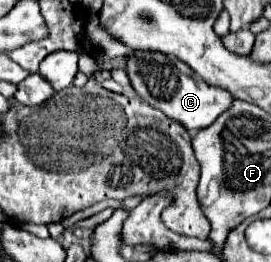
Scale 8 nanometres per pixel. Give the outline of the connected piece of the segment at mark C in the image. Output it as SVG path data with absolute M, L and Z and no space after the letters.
M159 51L131 53L127 57L125 71L131 81L131 87L145 103L163 111L167 117L179 121L189 131L199 131L203 127L209 127L233 103L233 97L227 91L219 87L211 87L203 79L191 79L183 75L175 67L175 61L169 55L163 55Z

